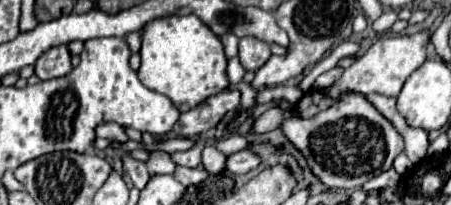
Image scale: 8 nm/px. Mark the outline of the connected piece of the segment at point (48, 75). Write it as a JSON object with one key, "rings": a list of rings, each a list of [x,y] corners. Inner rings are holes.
{"rings":[[[55,47],[43,53],[35,63],[35,75],[39,79],[53,79],[63,77],[71,71],[71,53],[67,47]]]}

